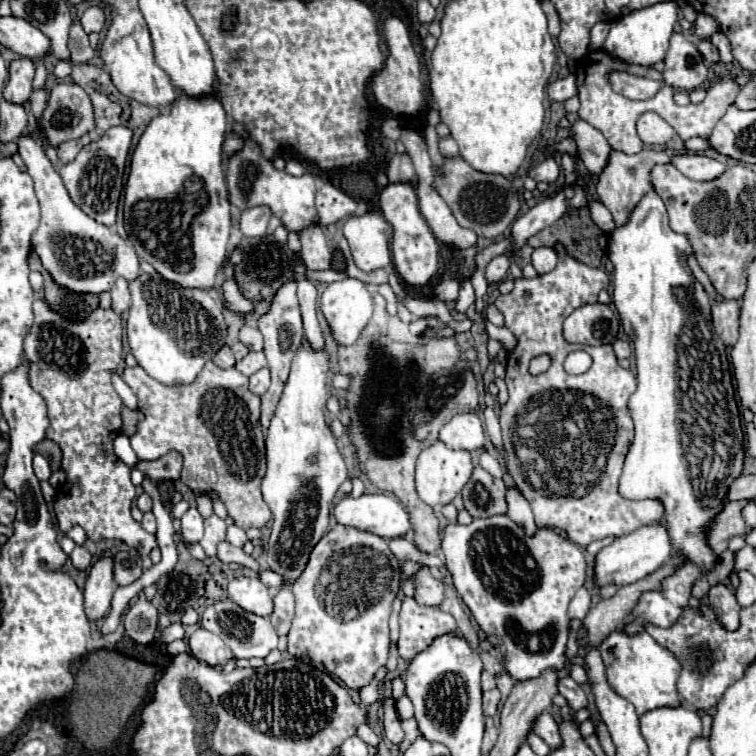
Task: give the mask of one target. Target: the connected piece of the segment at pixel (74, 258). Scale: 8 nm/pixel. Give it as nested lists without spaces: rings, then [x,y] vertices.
[[[30,136],[18,138],[18,152],[24,158],[28,174],[34,180],[40,202],[40,224],[32,234],[32,248],[40,256],[42,266],[50,272],[58,286],[66,286],[78,294],[100,294],[112,288],[118,276],[134,280],[140,272],[134,246],[120,238],[112,228],[98,224],[84,214],[68,196],[60,174],[48,160],[40,142]]]

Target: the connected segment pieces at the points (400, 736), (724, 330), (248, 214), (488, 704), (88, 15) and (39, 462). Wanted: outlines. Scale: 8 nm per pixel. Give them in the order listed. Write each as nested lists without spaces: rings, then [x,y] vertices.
[[[388,696],[382,702],[382,710],[384,710],[384,734],[392,744],[400,744],[404,740],[404,730],[396,712],[396,700],[394,696]]]
[[[722,300],[712,304],[712,324],[726,346],[732,346],[738,340],[738,318],[740,304],[736,300]]]
[[[256,206],[256,208],[244,210],[240,214],[240,232],[248,238],[264,236],[268,220],[270,220],[270,210],[266,206]]]
[[[492,688],[492,690],[484,692],[484,710],[488,710],[488,716],[494,716],[494,714],[496,714],[498,702],[500,702],[500,692],[498,692],[498,688]]]
[[[90,6],[82,18],[80,18],[84,30],[90,34],[90,32],[100,32],[104,28],[104,22],[106,22],[106,16],[104,16],[104,10],[100,6]]]
[[[36,454],[33,458],[33,470],[40,481],[49,480],[50,466],[48,460],[40,454]]]

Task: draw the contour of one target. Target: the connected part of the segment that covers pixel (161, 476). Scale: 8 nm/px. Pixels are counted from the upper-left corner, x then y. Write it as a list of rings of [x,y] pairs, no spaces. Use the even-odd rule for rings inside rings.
[[[176,450],[164,454],[162,458],[158,460],[142,460],[138,462],[138,470],[144,472],[144,476],[148,476],[150,480],[154,482],[160,482],[160,480],[178,480],[180,478],[180,472],[182,472],[182,454],[178,454]]]

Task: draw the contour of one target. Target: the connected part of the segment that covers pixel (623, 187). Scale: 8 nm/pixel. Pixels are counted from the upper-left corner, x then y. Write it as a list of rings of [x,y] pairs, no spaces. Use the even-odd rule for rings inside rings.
[[[646,148],[646,150],[642,150],[634,156],[628,156],[628,154],[616,152],[616,150],[612,152],[612,156],[608,160],[608,166],[604,168],[604,172],[600,174],[600,180],[596,184],[596,192],[598,192],[600,202],[610,210],[616,226],[624,226],[630,220],[630,214],[632,214],[634,206],[638,206],[642,196],[652,190],[652,184],[650,184],[652,166],[654,164],[666,164],[666,162],[670,162],[670,156],[664,150]]]

